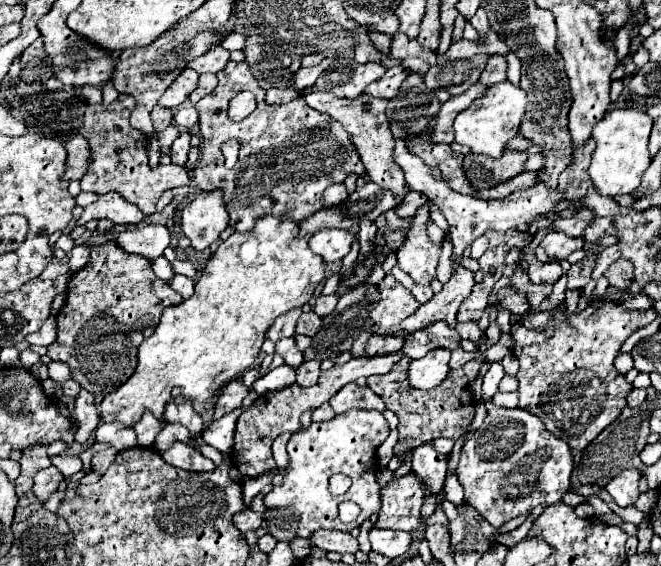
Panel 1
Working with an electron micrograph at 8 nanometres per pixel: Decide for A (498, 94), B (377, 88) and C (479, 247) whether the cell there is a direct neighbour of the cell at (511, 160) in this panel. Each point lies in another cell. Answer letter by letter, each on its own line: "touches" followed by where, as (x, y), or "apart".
A: touches (488, 155)
B: apart
C: apart

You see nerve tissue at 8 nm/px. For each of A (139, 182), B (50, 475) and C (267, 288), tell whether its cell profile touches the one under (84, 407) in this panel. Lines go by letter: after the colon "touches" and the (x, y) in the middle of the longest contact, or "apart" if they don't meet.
A: apart
B: apart
C: touches (99, 411)

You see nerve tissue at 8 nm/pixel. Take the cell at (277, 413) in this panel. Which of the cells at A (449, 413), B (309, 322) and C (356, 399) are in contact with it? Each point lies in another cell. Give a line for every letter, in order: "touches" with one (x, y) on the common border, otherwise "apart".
A: touches (388, 371)
B: apart
C: touches (340, 389)

